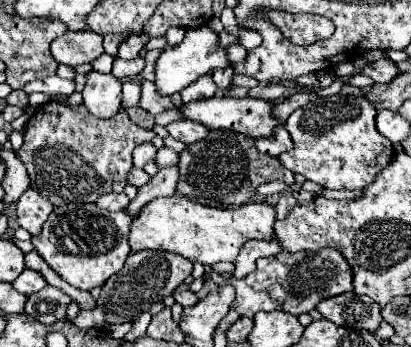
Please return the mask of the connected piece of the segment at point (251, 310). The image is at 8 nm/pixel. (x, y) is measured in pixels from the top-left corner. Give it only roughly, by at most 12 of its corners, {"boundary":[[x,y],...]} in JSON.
{"boundary":[[338,250],[280,252],[228,282],[232,308],[300,316],[352,292]]}

